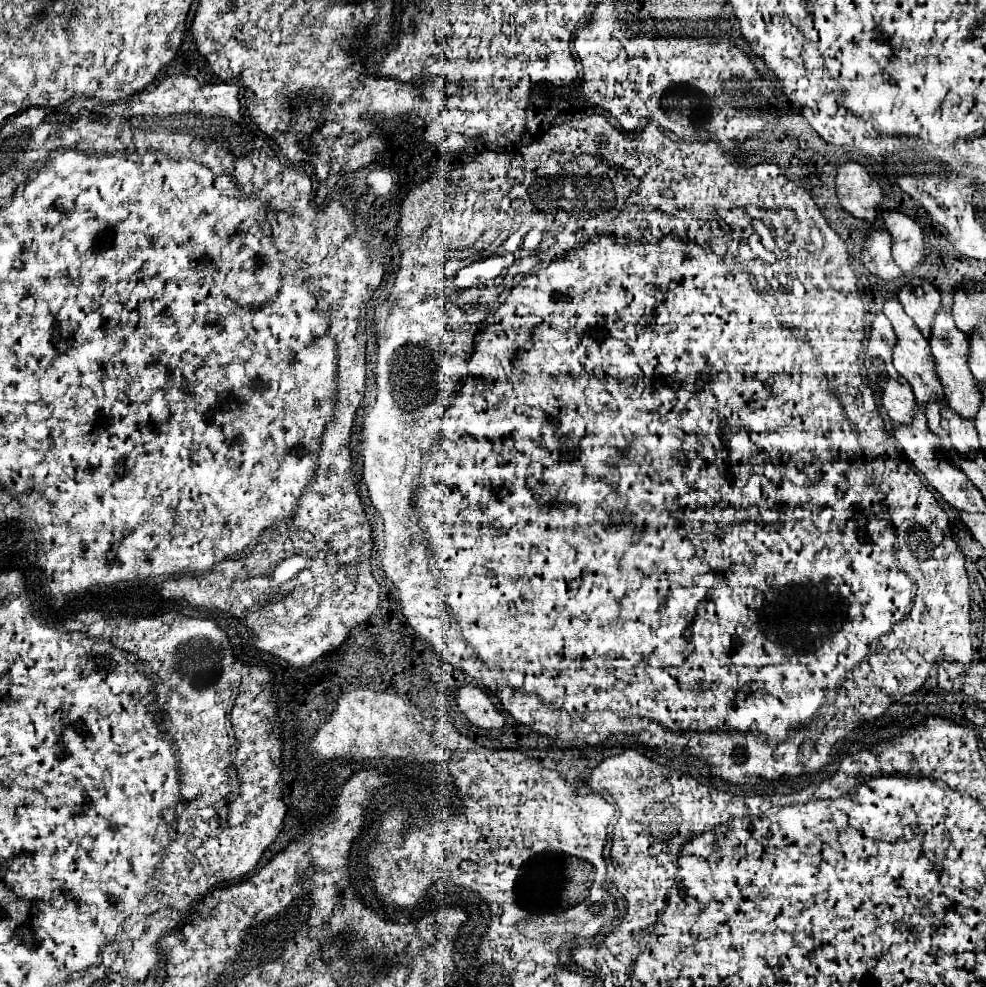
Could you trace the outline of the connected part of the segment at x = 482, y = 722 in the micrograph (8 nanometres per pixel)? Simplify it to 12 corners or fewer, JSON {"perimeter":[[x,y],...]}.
{"perimeter":[[472,684],[460,686],[458,708],[478,728],[502,728],[504,712]]}

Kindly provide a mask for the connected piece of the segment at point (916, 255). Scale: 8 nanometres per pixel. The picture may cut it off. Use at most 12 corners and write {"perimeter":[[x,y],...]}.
{"perimeter":[[882,212],[904,272],[924,262],[924,232],[906,214]]}

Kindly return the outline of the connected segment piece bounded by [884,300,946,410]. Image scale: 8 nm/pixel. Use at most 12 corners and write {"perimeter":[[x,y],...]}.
{"perimeter":[[898,300],[894,326],[894,368],[912,384],[916,408],[946,402],[928,340]]}

